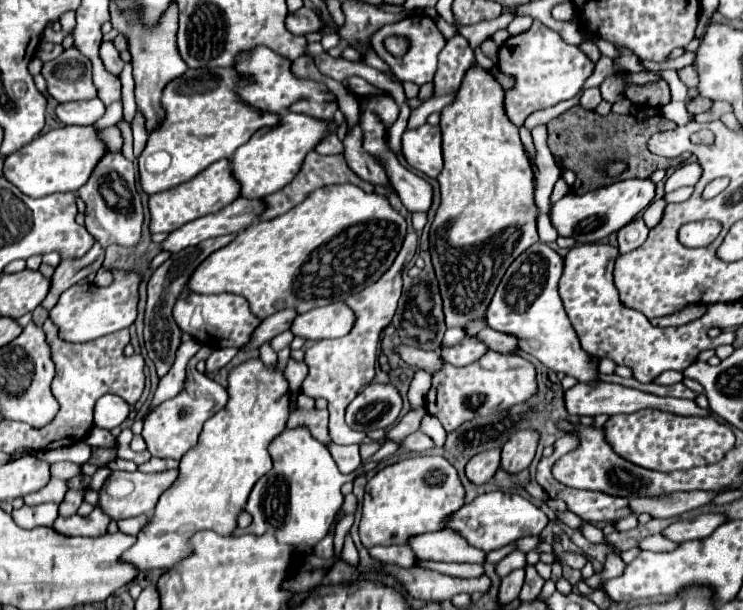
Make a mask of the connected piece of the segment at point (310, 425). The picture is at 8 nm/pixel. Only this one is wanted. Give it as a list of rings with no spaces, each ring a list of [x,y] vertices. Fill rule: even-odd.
[[[300,393],[296,409],[288,417],[288,427],[306,427],[314,435],[314,439],[322,441],[324,445],[330,445],[332,439],[328,435],[328,423],[322,421],[326,421],[326,413],[316,409],[314,399]]]

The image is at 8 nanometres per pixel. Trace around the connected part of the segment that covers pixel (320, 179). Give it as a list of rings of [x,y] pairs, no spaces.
[[[312,151],[312,153],[308,153],[308,157],[306,157],[302,169],[298,171],[298,175],[294,177],[294,181],[290,185],[286,185],[284,189],[280,189],[274,195],[264,199],[268,203],[268,209],[264,211],[262,219],[274,219],[278,215],[284,215],[292,207],[302,203],[314,189],[320,189],[320,187],[326,187],[326,185],[340,185],[340,183],[354,183],[354,185],[362,187],[364,191],[374,191],[372,183],[366,183],[364,179],[358,179],[358,175],[354,175],[354,171],[350,171],[350,167],[346,165],[346,159],[342,155],[328,155],[326,157],[326,155],[318,155],[316,151]]]

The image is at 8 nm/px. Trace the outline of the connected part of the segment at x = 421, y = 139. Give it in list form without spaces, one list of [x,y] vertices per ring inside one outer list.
[[[425,123],[418,129],[406,129],[402,135],[402,155],[410,167],[436,177],[442,171],[440,127]]]

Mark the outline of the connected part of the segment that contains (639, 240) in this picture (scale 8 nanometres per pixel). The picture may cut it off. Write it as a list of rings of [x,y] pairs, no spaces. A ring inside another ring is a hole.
[[[636,219],[632,223],[628,223],[626,227],[622,227],[618,231],[618,249],[620,253],[628,253],[636,247],[640,247],[648,237],[648,229],[644,227],[642,219]]]

